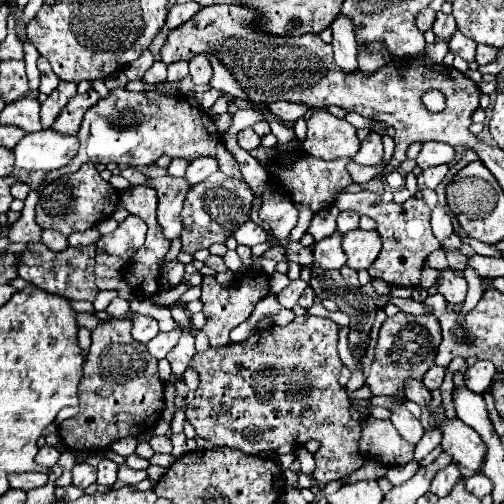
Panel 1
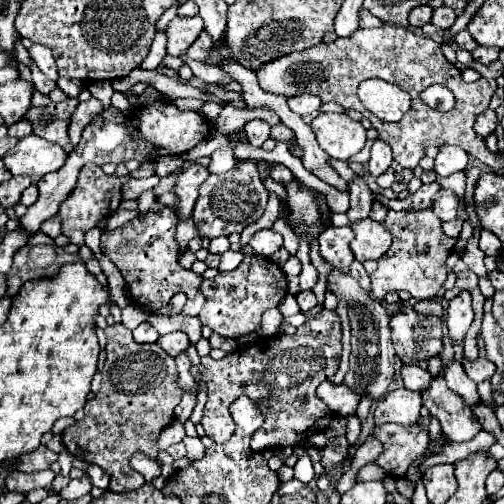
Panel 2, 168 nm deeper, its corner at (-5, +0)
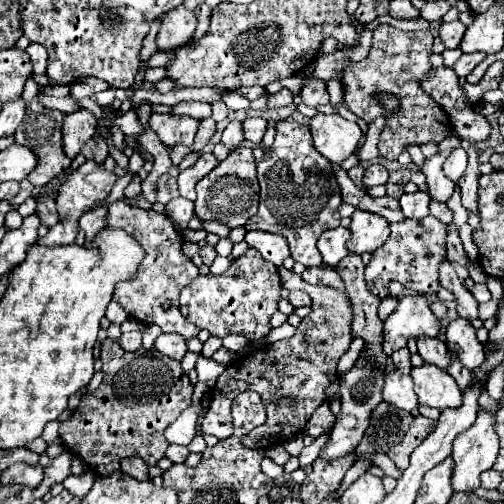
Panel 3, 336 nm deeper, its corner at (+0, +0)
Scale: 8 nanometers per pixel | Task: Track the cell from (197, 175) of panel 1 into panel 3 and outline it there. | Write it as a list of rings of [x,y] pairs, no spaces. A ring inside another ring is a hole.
[[[229,122],[227,128],[221,134],[221,144],[233,152],[235,148],[239,148],[239,144],[243,142],[243,130],[241,130],[241,122]]]

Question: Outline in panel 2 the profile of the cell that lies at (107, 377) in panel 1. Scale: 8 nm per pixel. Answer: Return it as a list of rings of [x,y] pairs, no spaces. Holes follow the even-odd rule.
[[[122,324],[108,326],[104,332],[106,332],[108,344],[106,344],[106,362],[102,368],[102,388],[92,400],[86,402],[84,418],[62,432],[62,444],[74,458],[104,468],[104,472],[110,474],[108,490],[130,492],[144,484],[144,478],[130,466],[132,454],[142,452],[150,460],[160,464],[158,460],[160,448],[156,442],[158,442],[160,432],[174,420],[174,408],[182,400],[184,392],[178,386],[178,370],[176,370],[174,358],[162,352],[158,344],[136,344],[132,338],[132,332],[124,328]]]

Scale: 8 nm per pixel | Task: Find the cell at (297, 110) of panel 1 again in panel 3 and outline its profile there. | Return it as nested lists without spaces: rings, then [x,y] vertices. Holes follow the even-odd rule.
[[[315,80],[315,82],[309,82],[303,90],[301,90],[301,104],[305,106],[323,106],[329,102],[329,94],[327,94],[327,88],[325,88],[325,82],[323,80]]]

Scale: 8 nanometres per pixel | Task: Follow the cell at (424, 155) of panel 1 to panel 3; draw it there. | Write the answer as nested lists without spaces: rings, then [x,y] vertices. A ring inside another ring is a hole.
[[[455,148],[447,156],[447,160],[443,164],[443,172],[445,172],[447,178],[451,178],[453,182],[457,182],[461,178],[461,174],[465,172],[465,166],[467,166],[467,152],[463,148]]]

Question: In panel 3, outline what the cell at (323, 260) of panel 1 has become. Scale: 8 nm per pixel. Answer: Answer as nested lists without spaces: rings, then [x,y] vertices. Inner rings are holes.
[[[343,226],[323,232],[319,236],[319,242],[317,242],[317,248],[319,248],[321,256],[323,256],[323,262],[329,264],[331,268],[335,268],[349,254],[349,250],[345,246],[345,242],[349,238],[351,238],[351,232],[347,228],[343,228]]]

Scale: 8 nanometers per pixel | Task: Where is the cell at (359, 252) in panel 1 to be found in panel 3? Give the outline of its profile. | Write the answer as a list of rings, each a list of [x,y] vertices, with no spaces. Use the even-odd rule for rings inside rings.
[[[355,210],[355,214],[351,216],[349,230],[351,230],[351,240],[347,242],[347,248],[353,254],[365,254],[365,252],[373,254],[389,238],[387,220],[363,210]]]

